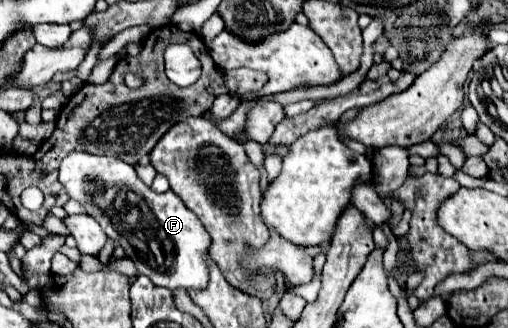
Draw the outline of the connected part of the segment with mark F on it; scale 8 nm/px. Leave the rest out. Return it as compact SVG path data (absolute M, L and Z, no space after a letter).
M69 153L59 167L59 181L67 189L69 197L83 203L91 217L95 217L101 225L101 229L107 233L109 239L117 241L127 257L133 259L137 271L141 275L147 275L155 285L167 287L167 289L205 289L209 283L209 267L205 261L205 255L211 245L209 233L203 229L199 219L175 197L175 193L155 193L151 187L143 185L139 181L135 169L117 157L99 157L89 153Z

